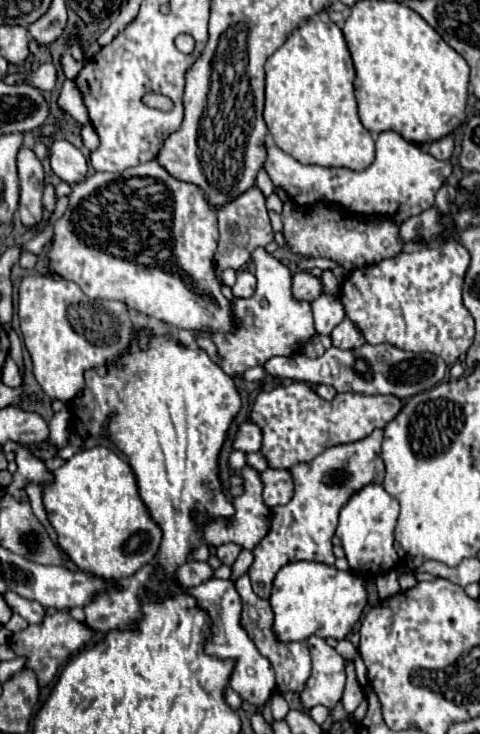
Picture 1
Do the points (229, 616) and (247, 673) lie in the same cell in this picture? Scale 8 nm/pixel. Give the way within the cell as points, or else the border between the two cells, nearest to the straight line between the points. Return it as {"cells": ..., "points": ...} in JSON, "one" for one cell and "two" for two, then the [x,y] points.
{"cells":"one","points":[[245,658]]}

